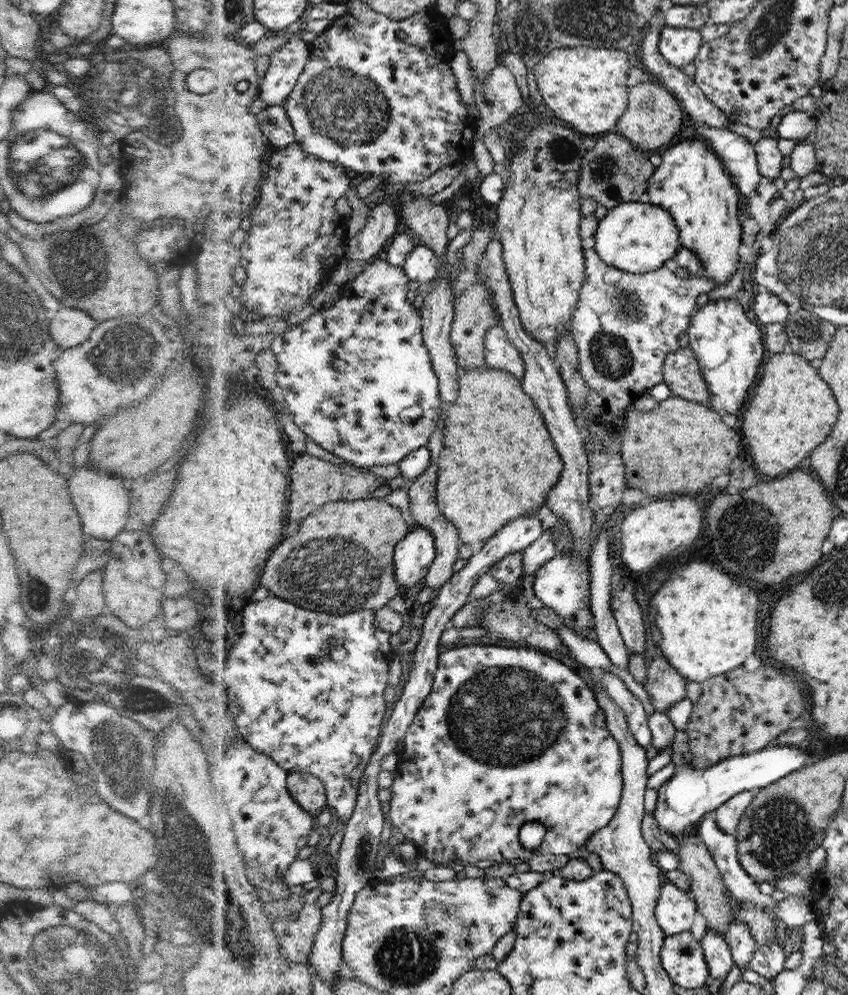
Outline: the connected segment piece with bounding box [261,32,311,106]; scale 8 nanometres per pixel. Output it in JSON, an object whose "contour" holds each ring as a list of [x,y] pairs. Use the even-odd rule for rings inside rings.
{"contour":[[[302,32],[299,37],[292,39],[290,42],[286,43],[276,50],[272,55],[272,63],[268,69],[266,76],[262,83],[262,99],[271,106],[283,105],[292,96],[294,89],[298,86],[308,63],[310,62],[311,46],[310,43],[306,42],[302,37]]]}

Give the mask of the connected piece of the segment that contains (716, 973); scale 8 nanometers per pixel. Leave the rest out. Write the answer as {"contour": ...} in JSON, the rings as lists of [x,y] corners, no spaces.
{"contour":[[[708,928],[702,937],[702,944],[705,945],[705,959],[708,961],[710,976],[724,978],[735,964],[724,934]]]}

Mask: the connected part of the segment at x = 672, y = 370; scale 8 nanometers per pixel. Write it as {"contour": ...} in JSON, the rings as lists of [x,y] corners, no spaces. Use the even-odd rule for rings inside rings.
{"contour":[[[689,346],[669,352],[664,364],[664,379],[672,396],[710,406],[710,388],[704,372],[700,372],[700,361],[696,360]]]}

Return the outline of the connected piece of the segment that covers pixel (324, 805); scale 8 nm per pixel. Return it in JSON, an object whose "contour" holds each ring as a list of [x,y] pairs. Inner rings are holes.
{"contour":[[[302,772],[292,773],[289,778],[289,789],[307,811],[328,809],[327,788],[325,782],[318,776]]]}

